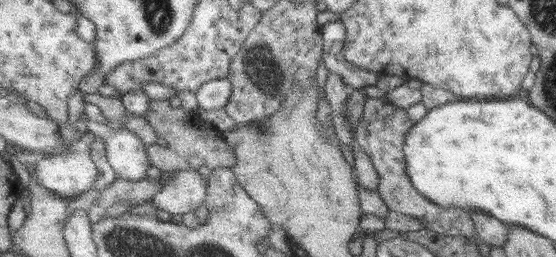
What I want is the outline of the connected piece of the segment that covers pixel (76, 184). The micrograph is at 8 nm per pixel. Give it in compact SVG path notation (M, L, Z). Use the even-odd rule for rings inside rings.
M88 132L79 141L75 141L74 146L67 153L57 154L40 160L35 164L37 173L32 180L64 198L74 198L92 191L101 175L99 166L92 158L95 135L95 133Z

